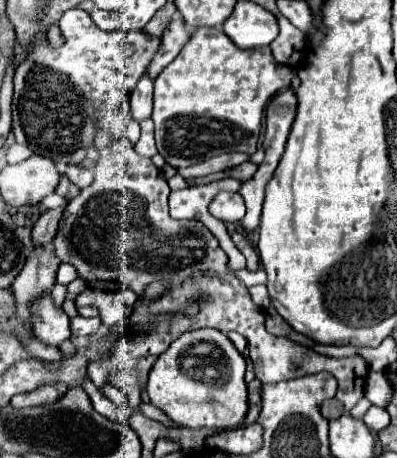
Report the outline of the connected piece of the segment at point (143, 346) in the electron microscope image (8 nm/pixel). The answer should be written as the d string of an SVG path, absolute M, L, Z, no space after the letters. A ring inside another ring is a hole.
M103 112L97 114L99 134L95 140L95 148L99 150L99 162L95 166L95 175L91 186L85 186L77 198L73 198L63 210L63 218L59 222L59 230L55 236L55 254L61 262L75 266L81 280L87 282L89 288L119 292L123 288L131 288L139 298L143 298L145 290L153 282L169 282L167 292L163 292L157 300L143 302L149 310L135 310L131 320L131 330L147 328L151 334L141 342L127 342L119 348L117 354L93 360L87 366L87 376L93 380L97 388L105 386L105 378L109 372L117 370L127 358L139 358L145 354L161 354L175 338L179 338L185 330L195 328L217 328L221 332L235 330L247 338L249 356L255 366L255 376L263 382L281 382L299 378L313 372L331 372L337 382L337 400L343 400L343 408L353 408L365 390L367 378L367 362L361 356L351 358L329 358L317 354L301 344L291 342L289 338L269 334L265 330L265 312L257 308L241 284L237 276L233 276L227 268L227 256L219 246L217 238L197 222L197 226L189 226L179 222L177 228L169 226L171 232L157 230L153 220L171 220L167 210L169 186L165 178L159 178L159 170L149 158L139 156L133 146L123 138L121 142L111 142L103 128ZM201 300L197 316L185 316L183 310L192 301Z

